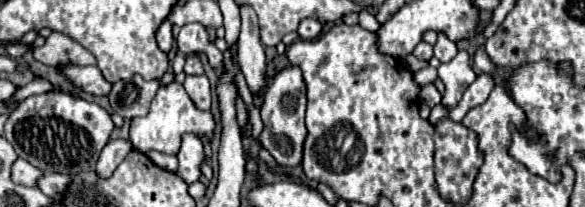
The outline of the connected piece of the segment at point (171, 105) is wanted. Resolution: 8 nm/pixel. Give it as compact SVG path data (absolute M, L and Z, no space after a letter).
M178 82L160 86L148 116L144 118L132 118L130 122L130 142L136 150L140 152L150 152L150 150L158 150L164 154L178 154L180 150L180 142L184 134L196 134L202 142L210 142L214 136L214 116L210 110L200 110L194 106L194 102L190 100L190 96L186 94L184 86Z

